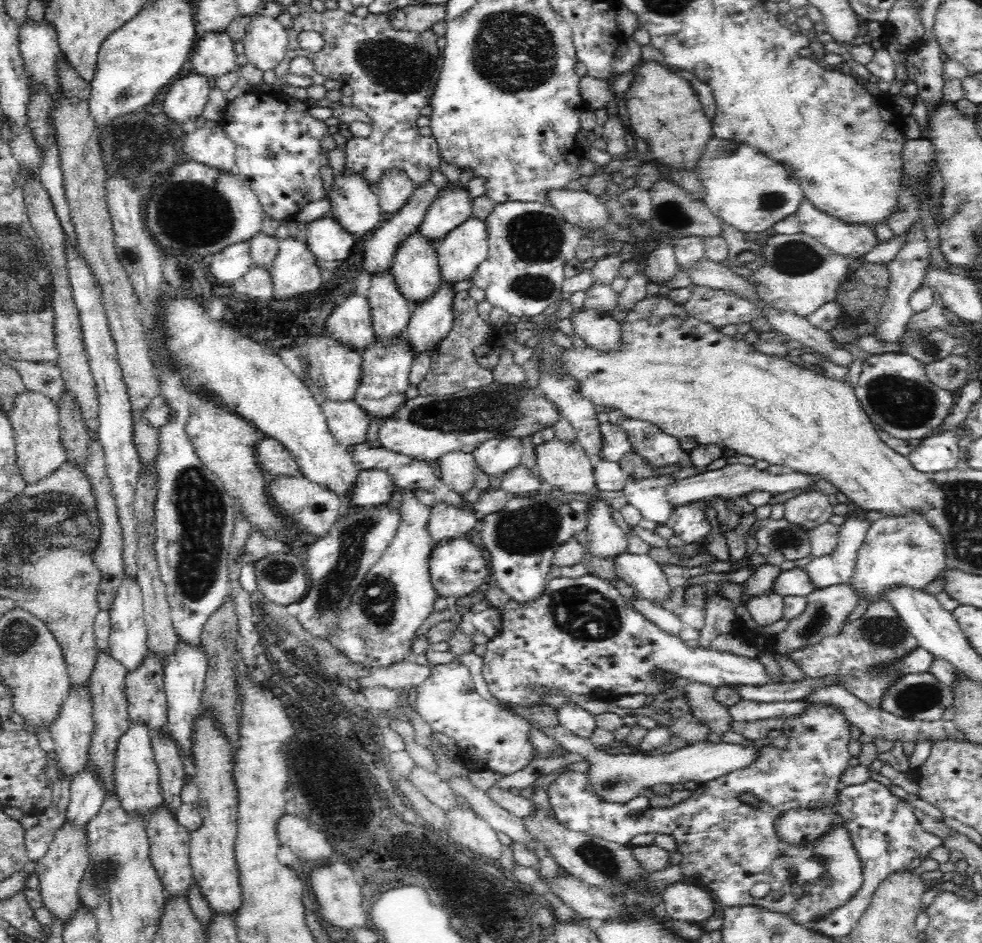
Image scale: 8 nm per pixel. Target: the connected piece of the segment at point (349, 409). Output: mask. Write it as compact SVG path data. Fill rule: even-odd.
M327 400L322 402L321 411L337 444L351 450L354 446L367 442L366 429L370 417L355 400L344 402Z

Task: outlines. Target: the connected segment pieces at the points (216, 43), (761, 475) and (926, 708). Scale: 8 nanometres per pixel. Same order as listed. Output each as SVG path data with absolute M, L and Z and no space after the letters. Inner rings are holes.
M228 32L203 34L196 42L188 69L205 80L218 78L238 69L234 53L234 39Z
M741 463L729 464L717 470L705 470L699 474L679 479L674 484L670 484L666 488L666 497L670 499L673 506L684 506L697 500L709 501L714 496L724 499L730 499L733 496L747 495L753 490L764 490L769 494L782 494L788 490L796 490L796 488L810 488L819 478L807 476L804 473L796 473L792 470L786 470L781 474L773 474L768 469L758 469L755 465L744 465Z
M928 671L906 672L882 695L882 710L904 719L935 722L941 720L944 711L951 707L953 707L953 688L940 682Z

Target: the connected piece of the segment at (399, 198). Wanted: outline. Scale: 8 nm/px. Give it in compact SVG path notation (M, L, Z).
M388 170L378 186L372 186L378 195L381 210L390 214L396 214L398 209L407 203L414 187L408 176L399 170Z

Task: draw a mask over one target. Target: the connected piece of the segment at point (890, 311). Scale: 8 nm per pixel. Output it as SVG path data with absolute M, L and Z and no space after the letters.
M920 218L911 226L907 232L906 243L902 249L894 256L894 260L890 262L888 271L891 272L891 290L888 293L887 300L883 304L883 308L878 313L878 326L876 326L876 334L874 334L880 342L896 342L900 340L900 336L904 333L905 325L908 324L911 316L914 314L909 306L911 295L923 286L926 270L930 266L930 248L927 242L924 226Z

